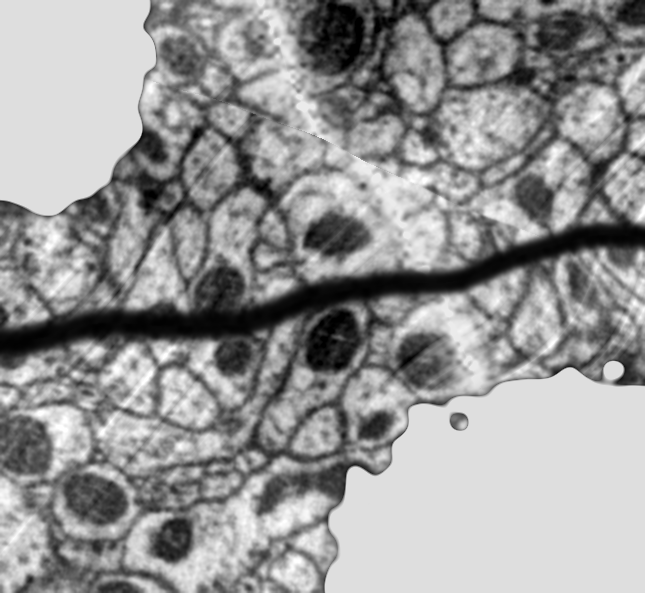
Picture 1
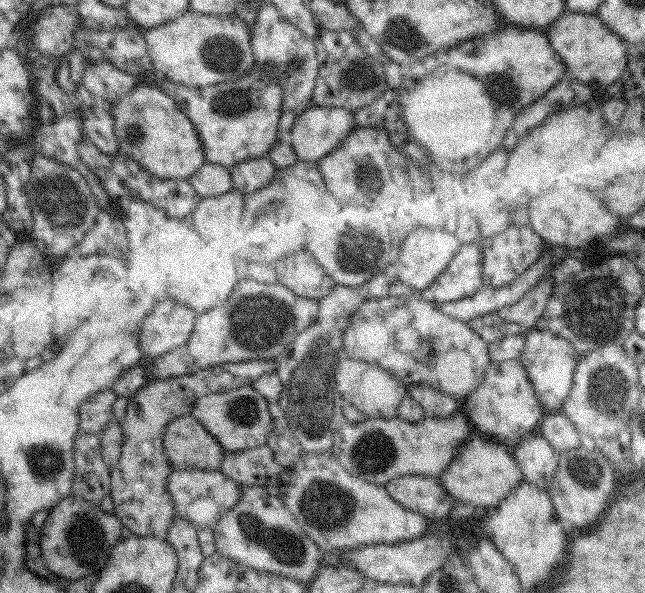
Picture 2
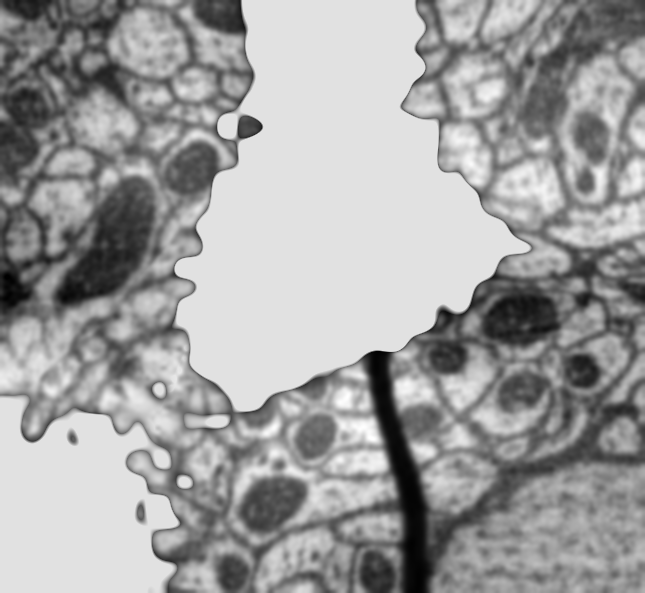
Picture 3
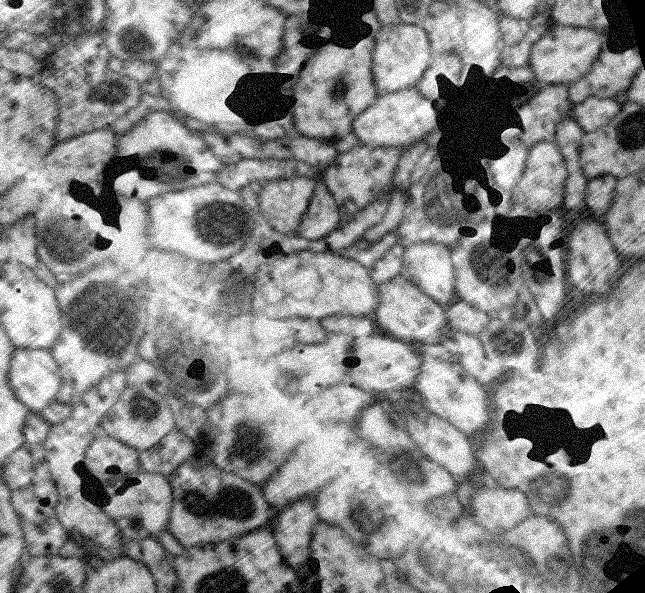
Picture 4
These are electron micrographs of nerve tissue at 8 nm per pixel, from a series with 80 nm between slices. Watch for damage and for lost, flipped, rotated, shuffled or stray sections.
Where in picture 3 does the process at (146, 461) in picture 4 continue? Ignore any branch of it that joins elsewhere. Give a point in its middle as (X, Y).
(204, 475)

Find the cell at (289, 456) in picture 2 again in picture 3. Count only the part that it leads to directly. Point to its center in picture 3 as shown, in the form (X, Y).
(216, 404)

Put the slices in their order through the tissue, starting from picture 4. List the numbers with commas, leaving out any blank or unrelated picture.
4, 2, 1, 3

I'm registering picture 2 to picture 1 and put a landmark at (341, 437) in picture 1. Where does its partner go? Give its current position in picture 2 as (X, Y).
(171, 301)

